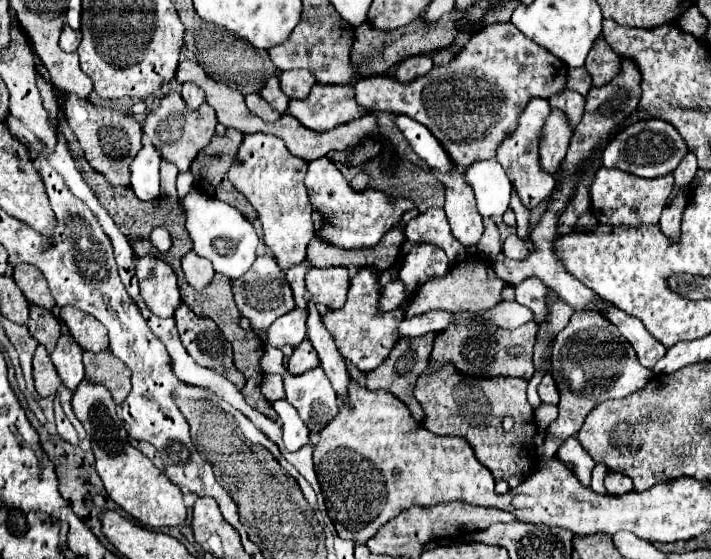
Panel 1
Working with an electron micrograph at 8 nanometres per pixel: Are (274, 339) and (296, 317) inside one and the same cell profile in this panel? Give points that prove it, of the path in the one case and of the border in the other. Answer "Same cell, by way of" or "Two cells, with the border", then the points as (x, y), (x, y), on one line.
Same cell, by way of (286, 330)

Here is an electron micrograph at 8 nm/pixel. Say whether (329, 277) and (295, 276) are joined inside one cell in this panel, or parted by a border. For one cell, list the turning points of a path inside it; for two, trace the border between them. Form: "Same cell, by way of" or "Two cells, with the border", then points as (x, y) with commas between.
Two cells, with the border (309, 300), (309, 296), (307, 296), (308, 290), (306, 289), (304, 279), (307, 275), (307, 272), (310, 270), (310, 267)

